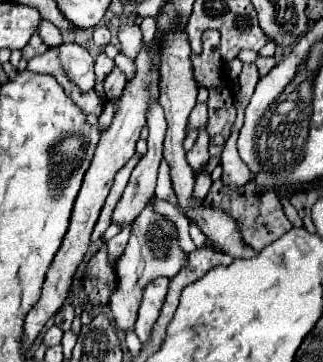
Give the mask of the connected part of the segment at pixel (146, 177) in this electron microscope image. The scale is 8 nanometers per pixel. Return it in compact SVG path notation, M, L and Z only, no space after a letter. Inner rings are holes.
M151 104L147 112L147 128L149 128L149 136L147 136L149 150L135 166L129 178L129 184L113 212L113 222L119 222L121 226L127 226L129 222L133 222L155 192L157 168L163 158L163 138L167 128L165 114L159 104Z

